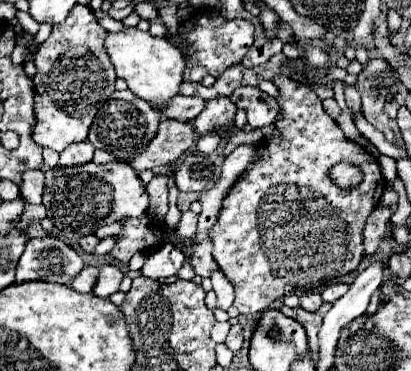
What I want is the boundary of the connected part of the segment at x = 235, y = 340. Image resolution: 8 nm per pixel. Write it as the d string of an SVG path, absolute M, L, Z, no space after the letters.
M239 324L231 326L231 330L227 334L227 340L225 340L225 346L233 352L237 352L243 346L243 328Z

